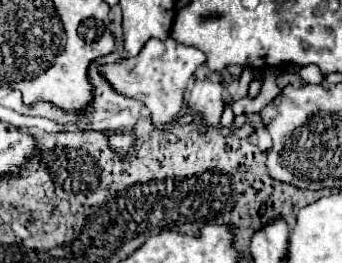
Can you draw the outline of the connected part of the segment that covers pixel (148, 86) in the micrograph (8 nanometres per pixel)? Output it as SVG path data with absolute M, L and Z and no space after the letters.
M167 37L165 41L149 39L137 57L121 59L113 65L99 65L97 71L107 79L115 93L143 101L145 107L151 111L153 123L159 129L167 129L179 115L187 83L201 63L205 63L205 53L201 49L181 45Z

